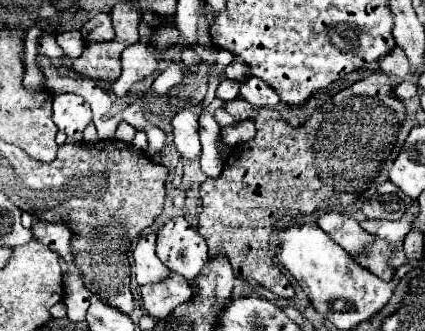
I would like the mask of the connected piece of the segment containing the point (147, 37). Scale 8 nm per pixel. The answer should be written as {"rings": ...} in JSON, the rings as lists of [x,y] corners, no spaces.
{"rings":[[[146,22],[140,24],[140,40],[132,46],[128,46],[122,52],[122,76],[118,82],[112,84],[112,90],[118,98],[128,96],[130,88],[152,76],[152,72],[158,70],[158,64],[162,62],[162,54],[168,52],[178,44],[180,34],[172,24],[160,24],[150,26]]]}

